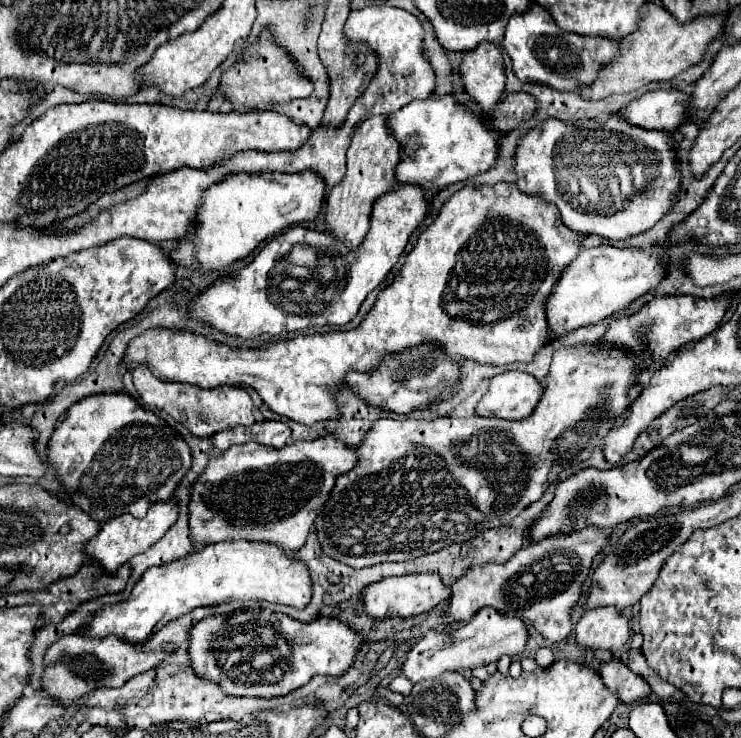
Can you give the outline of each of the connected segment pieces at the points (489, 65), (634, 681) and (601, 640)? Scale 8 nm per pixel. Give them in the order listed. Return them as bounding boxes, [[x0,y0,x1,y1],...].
[[461,44,505,110],[601,658,649,704],[575,608,629,654]]

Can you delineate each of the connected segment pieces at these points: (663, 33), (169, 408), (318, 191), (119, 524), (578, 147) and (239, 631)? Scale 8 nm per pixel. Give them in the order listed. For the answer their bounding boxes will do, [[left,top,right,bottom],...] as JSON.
[[581,2,723,100],[133,368,255,438],[171,172,323,270],[83,498,177,572],[515,114,679,240],[189,608,361,698]]

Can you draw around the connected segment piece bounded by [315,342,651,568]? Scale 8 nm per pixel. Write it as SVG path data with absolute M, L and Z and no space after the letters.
M607 342L561 346L553 354L553 362L551 362L551 370L549 370L549 384L545 388L543 400L539 402L539 408L535 408L535 412L529 418L519 420L519 422L501 420L501 418L481 418L481 416L437 418L437 420L429 420L429 422L427 420L389 420L389 418L375 420L371 430L365 434L363 442L359 446L355 446L355 454L357 454L355 468L337 476L335 488L331 490L323 510L315 518L315 532L317 532L317 538L321 542L323 552L327 556L331 556L333 560L339 560L351 568L367 568L367 566L381 564L381 562L405 562L411 558L419 558L423 554L433 554L445 546L471 540L489 528L509 524L521 510L525 510L529 504L537 502L545 494L545 490L557 480L557 474L561 474L567 468L579 466L581 462L589 460L597 448L601 448L601 444L605 442L605 436L615 426L617 416L621 416L629 408L629 404L631 404L629 390L635 388L635 378L639 376L639 364L643 364L647 360L651 360L651 358L645 354L621 350L615 344L607 344Z

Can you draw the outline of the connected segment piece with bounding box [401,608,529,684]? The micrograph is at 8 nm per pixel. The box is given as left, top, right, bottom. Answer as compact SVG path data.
M481 608L465 626L461 628L433 628L429 630L407 654L403 660L401 676L411 680L413 684L429 678L437 678L443 672L467 672L475 666L497 664L501 656L509 656L511 660L521 660L529 640L529 630L521 618L507 616L497 612L495 608Z

